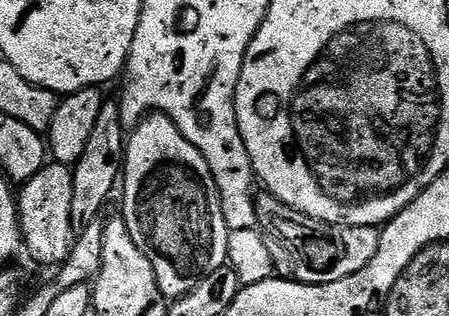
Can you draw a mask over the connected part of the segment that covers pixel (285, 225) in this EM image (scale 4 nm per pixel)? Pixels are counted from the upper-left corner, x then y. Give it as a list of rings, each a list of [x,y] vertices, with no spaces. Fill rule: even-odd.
[[[266,193],[255,195],[255,212],[259,215],[259,223],[271,227],[270,234],[289,248],[293,271],[295,267],[293,275],[298,282],[325,285],[341,281],[365,269],[365,265],[369,265],[369,261],[373,261],[377,253],[380,228],[322,223],[313,217],[305,217],[305,213],[297,213],[297,209],[289,209],[289,205]]]

